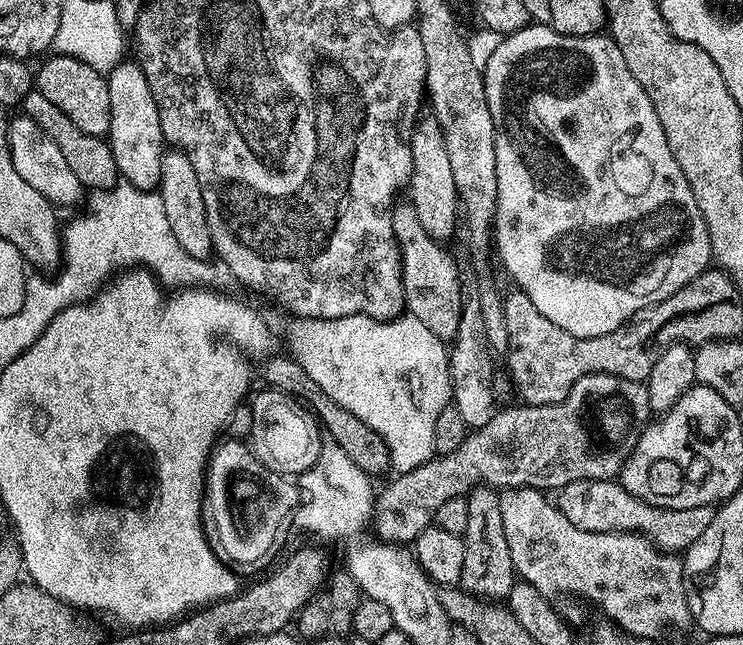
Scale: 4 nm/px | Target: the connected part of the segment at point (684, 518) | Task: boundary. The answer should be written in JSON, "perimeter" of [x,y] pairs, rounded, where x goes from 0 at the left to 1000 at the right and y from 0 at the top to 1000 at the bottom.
{"perimeter":[[[833,743],[779,744],[756,753],[747,764],[746,780],[778,822],[795,825],[859,825],[872,833],[884,850],[906,859],[919,857],[950,823],[950,816],[961,806],[964,788],[934,784],[929,791],[902,791],[880,784],[843,760]]]}

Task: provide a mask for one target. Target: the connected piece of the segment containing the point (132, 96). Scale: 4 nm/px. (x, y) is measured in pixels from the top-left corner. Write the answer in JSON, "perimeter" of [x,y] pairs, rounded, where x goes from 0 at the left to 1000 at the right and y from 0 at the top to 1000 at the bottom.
{"perimeter":[[[172,90],[152,112],[144,113],[148,140],[148,202],[143,212],[163,274],[182,291],[205,295],[215,284],[223,219],[218,189],[213,189],[213,164],[202,146],[202,127],[182,91]]]}

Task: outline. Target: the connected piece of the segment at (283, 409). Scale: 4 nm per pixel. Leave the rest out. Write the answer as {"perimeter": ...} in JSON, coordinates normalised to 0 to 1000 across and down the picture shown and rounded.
{"perimeter":[[[342,614],[338,616],[335,693],[345,698],[353,691],[358,718],[369,722],[369,729],[401,729],[405,733],[416,729],[432,698],[433,664],[425,645],[390,614]]]}

